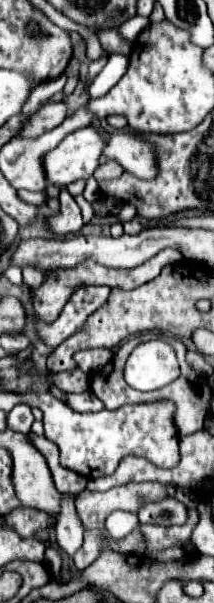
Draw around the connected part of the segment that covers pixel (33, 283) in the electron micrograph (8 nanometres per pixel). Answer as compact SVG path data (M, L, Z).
M28 266L28 268L24 268L22 272L24 272L24 284L26 284L30 290L38 288L38 286L44 282L44 274L46 274L46 270L38 270L38 268Z

